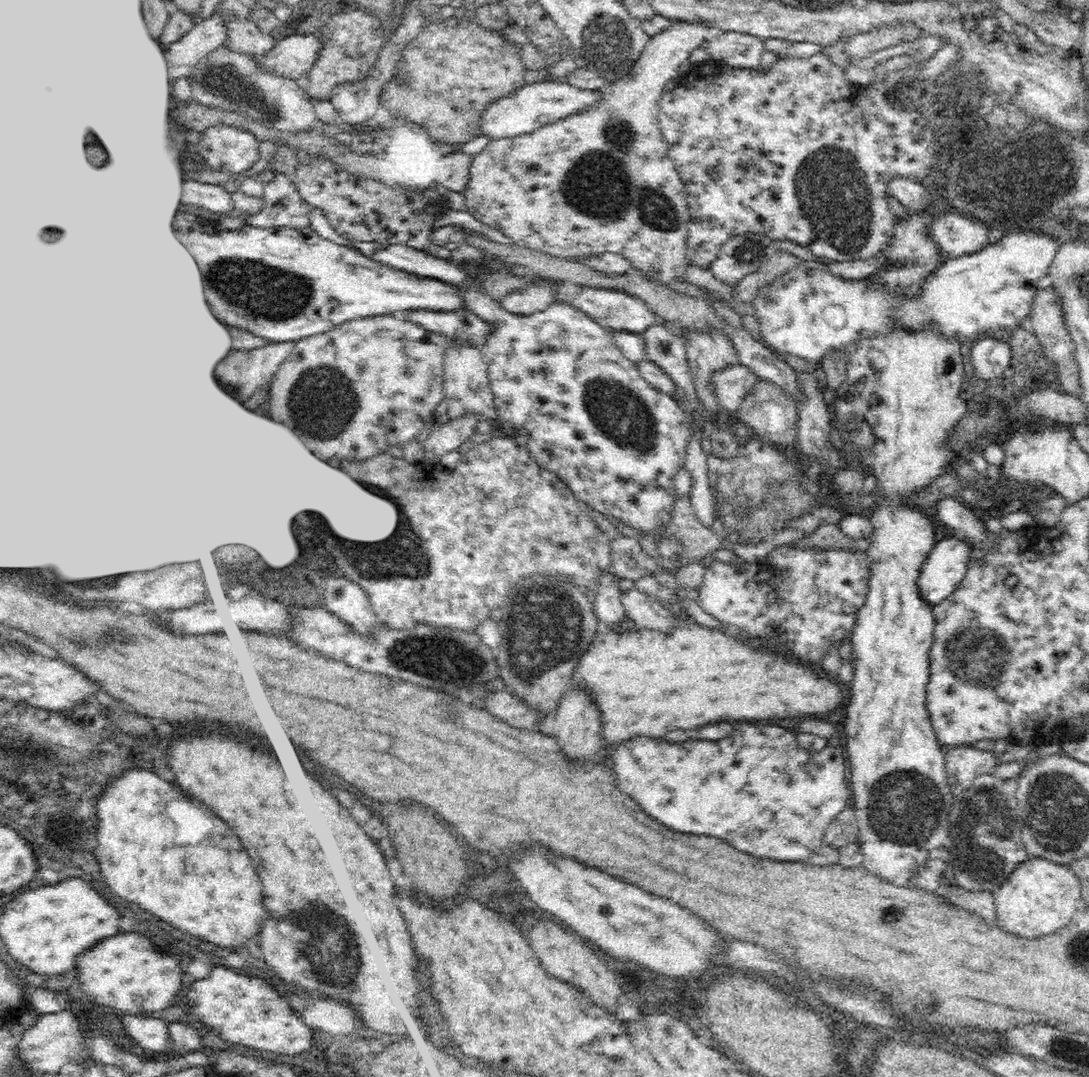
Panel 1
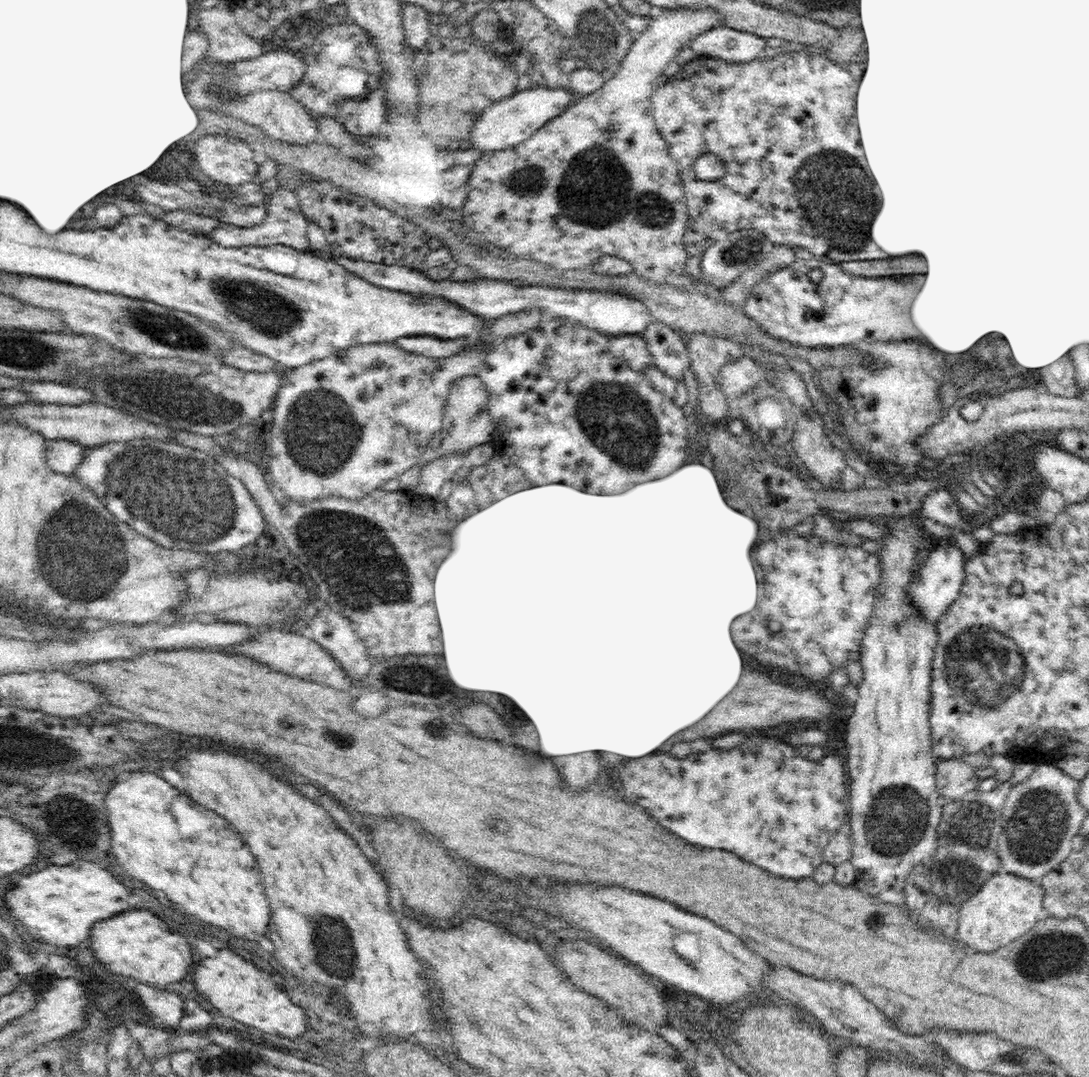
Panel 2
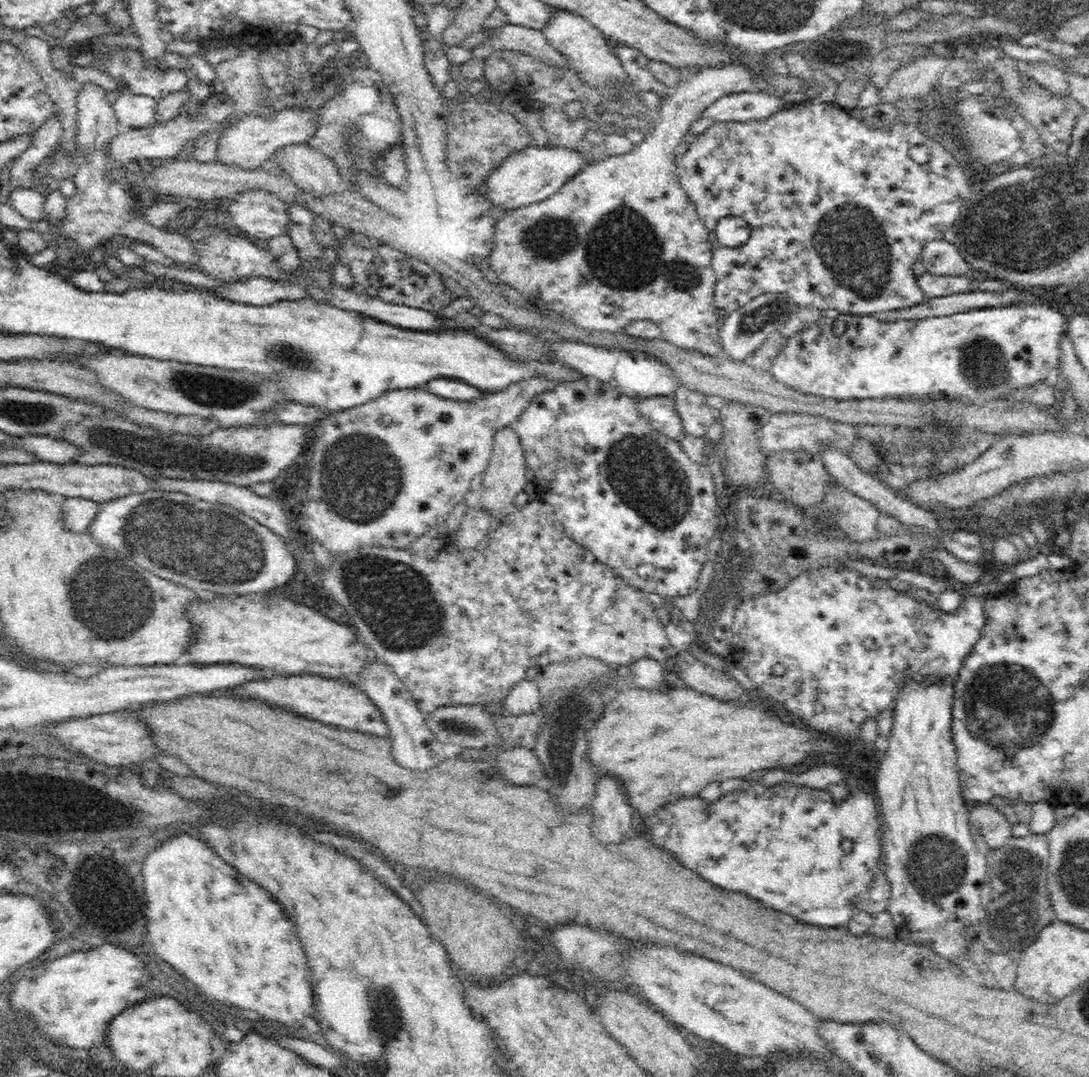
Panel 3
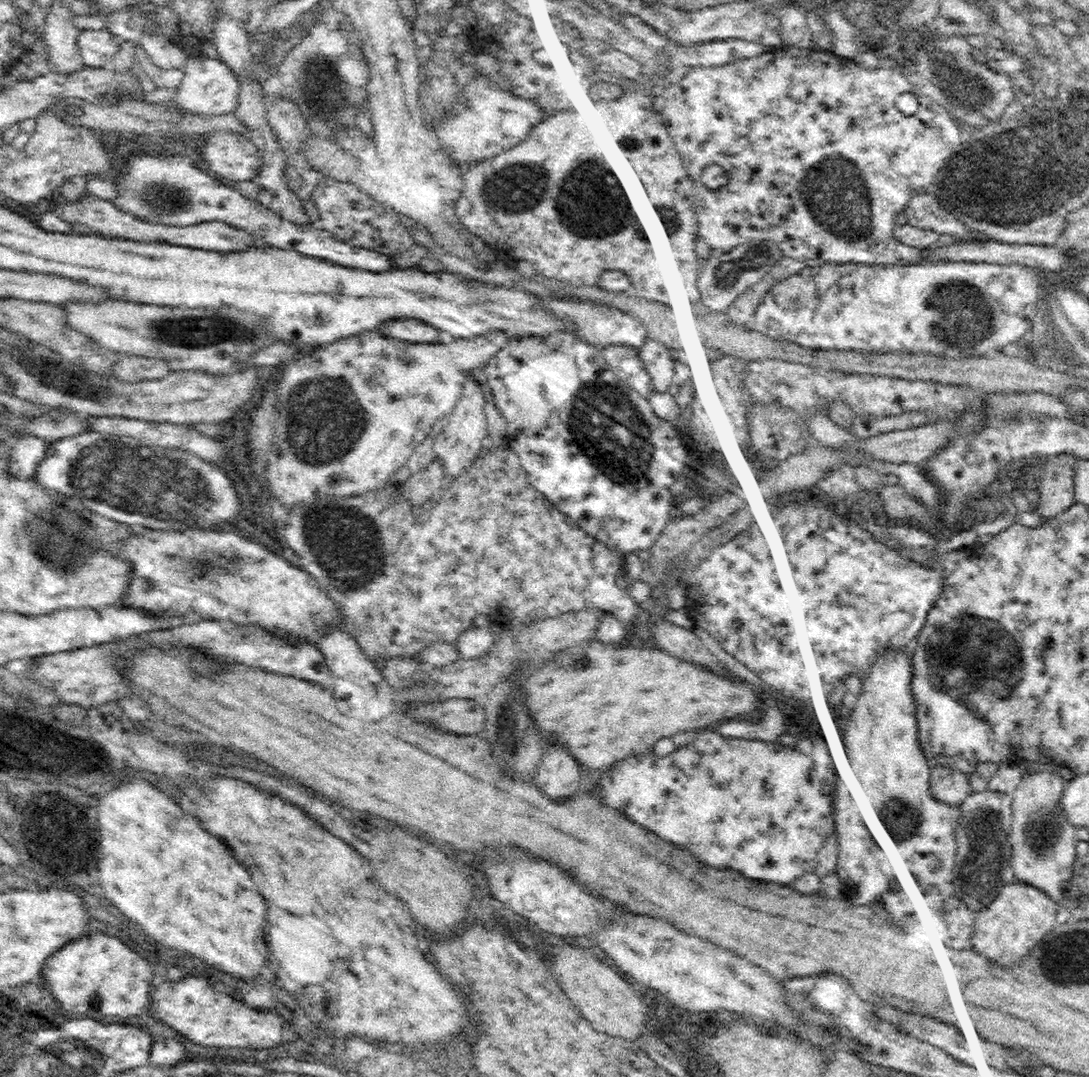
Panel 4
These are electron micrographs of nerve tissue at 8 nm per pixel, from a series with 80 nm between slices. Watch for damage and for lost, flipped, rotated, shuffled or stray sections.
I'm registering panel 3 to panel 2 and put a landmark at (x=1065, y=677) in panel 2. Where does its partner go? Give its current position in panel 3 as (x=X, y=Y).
(x=1088, y=717)

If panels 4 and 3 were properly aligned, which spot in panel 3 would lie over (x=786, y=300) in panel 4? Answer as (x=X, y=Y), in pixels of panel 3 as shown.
(x=808, y=352)

